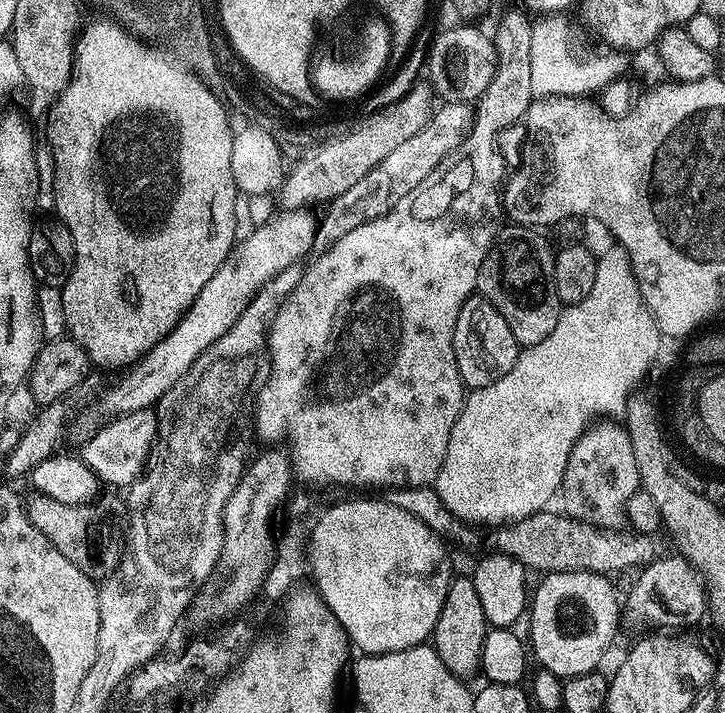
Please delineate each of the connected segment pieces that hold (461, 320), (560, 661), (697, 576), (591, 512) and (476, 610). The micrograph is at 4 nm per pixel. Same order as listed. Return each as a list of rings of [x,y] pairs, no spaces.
[[[479,294],[466,298],[454,326],[454,354],[460,377],[469,389],[475,390],[498,382],[518,358],[522,345],[510,334],[510,326],[492,303]]]
[[[549,572],[540,585],[535,585],[530,596],[530,616],[532,621],[526,625],[530,637],[530,652],[539,667],[550,670],[562,678],[595,672],[599,658],[606,646],[616,635],[622,619],[622,604],[616,601],[616,592],[607,575],[598,572]]]
[[[679,554],[661,556],[637,573],[637,580],[624,598],[624,612],[632,618],[646,618],[656,626],[690,626],[707,613],[707,582],[700,570]]]
[[[602,422],[599,424],[602,425],[596,429],[593,427],[580,436],[570,454],[564,471],[564,480],[560,484],[562,500],[564,496],[563,511],[573,520],[582,520],[584,523],[594,524],[598,528],[616,528],[619,525],[619,520],[621,523],[625,517],[624,506],[630,498],[630,494],[641,491],[640,475],[638,474],[638,466],[634,462],[634,450],[628,435],[611,423]]]
[[[457,575],[446,590],[446,602],[442,602],[442,614],[438,614],[438,622],[430,637],[430,643],[436,649],[438,658],[442,658],[446,670],[461,678],[477,675],[480,672],[482,646],[489,631],[490,625],[486,614],[482,614],[482,602],[478,599],[478,590],[474,590],[471,575]]]

